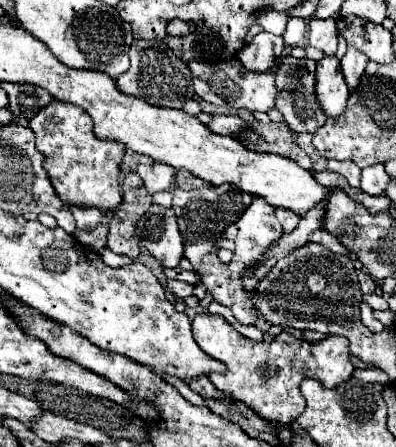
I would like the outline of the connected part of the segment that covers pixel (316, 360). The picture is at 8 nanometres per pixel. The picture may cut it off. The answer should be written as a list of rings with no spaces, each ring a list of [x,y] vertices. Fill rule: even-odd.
[[[198,314],[194,318],[194,338],[198,346],[210,354],[212,358],[226,364],[228,372],[208,376],[210,382],[222,390],[224,394],[232,396],[234,400],[244,402],[252,408],[258,416],[278,422],[278,424],[292,424],[304,412],[304,396],[300,392],[300,382],[304,378],[318,378],[326,388],[336,388],[340,382],[348,380],[354,372],[350,360],[350,344],[344,336],[330,336],[320,340],[318,344],[308,344],[304,340],[294,338],[288,332],[282,332],[274,340],[254,342],[242,336],[224,316],[210,316]],[[198,320],[206,320],[200,324]],[[330,358],[330,376],[326,372],[326,364]]]

